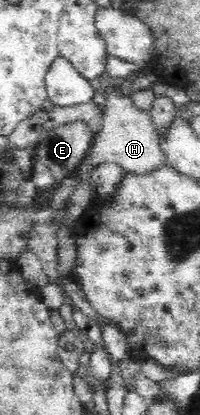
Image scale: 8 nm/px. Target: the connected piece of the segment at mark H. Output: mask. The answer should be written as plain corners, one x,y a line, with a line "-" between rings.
114,89
106,97
105,110
102,115
102,127
95,134
92,147
89,151
90,167
98,167
100,163
115,163
125,173
148,175
162,165
169,165
164,150
160,148
159,133
153,124
152,116
140,111
134,104
130,95

